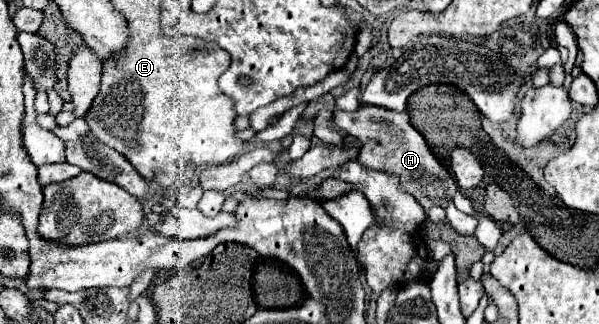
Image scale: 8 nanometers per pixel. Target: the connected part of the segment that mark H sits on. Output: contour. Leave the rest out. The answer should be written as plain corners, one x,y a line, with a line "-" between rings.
361,105
353,113
339,111
339,109
333,111
333,121
347,135
361,141
361,153
357,157
357,161
361,165
365,165
367,169
381,169
381,171
397,177
401,189
411,193
425,211
429,211
433,205
447,207
453,201
453,197
459,191
454,177
435,159
435,155
427,147
423,135
415,127
411,127
409,115
405,111
393,113
385,107

